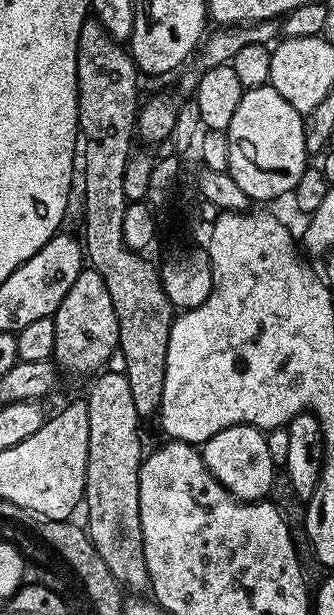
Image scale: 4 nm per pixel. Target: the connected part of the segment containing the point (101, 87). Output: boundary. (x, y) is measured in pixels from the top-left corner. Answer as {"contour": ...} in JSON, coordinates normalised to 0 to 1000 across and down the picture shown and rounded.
{"contour":[[[263,31],[243,44],[243,63],[231,63],[231,148],[237,150],[237,213],[243,218],[243,288],[249,281],[249,379],[243,377],[243,392],[254,400],[254,418],[266,426],[269,436],[287,437],[302,447],[302,454],[314,454],[314,467],[326,467],[326,486],[338,486],[338,506],[350,512],[350,532],[356,533],[356,566],[353,572],[368,574],[365,605],[380,608],[386,616],[386,637],[398,642],[398,662],[410,662],[419,680],[461,680],[476,668],[482,655],[482,642],[494,636],[494,577],[506,571],[506,538],[518,520],[518,498],[506,489],[506,483],[485,467],[485,457],[476,452],[479,439],[461,431],[452,433],[437,424],[425,410],[386,403],[374,395],[374,382],[362,382],[365,358],[374,350],[374,337],[386,332],[374,317],[374,272],[380,260],[398,252],[392,242],[392,228],[401,231],[410,223],[410,182],[422,171],[422,156],[416,158],[416,130],[419,120],[404,111],[404,98],[392,94],[389,85],[359,68],[338,63],[338,57],[326,57],[326,50],[314,50],[314,44],[302,44],[302,37],[281,31]]]}

